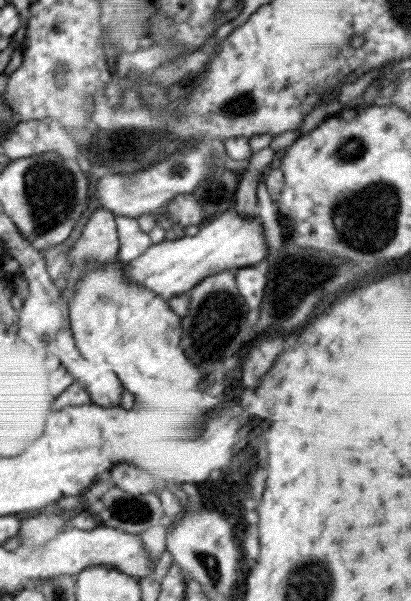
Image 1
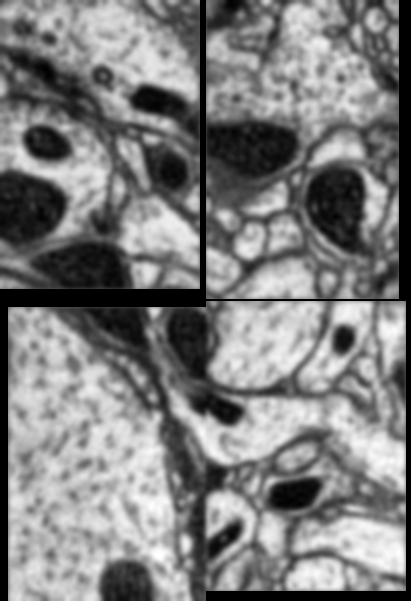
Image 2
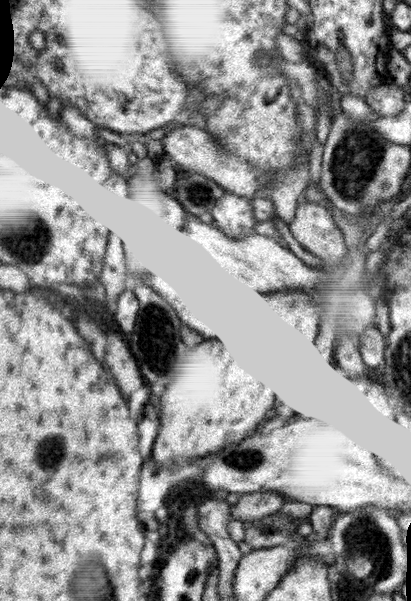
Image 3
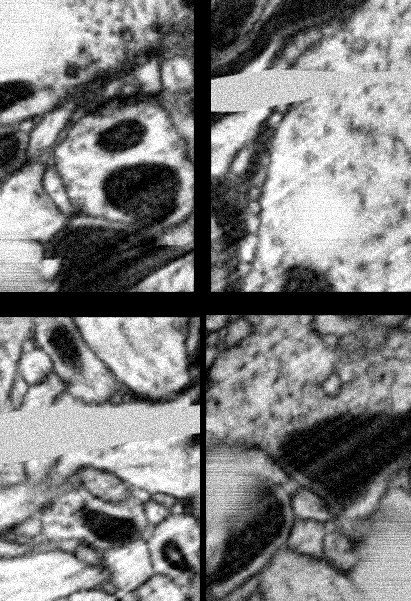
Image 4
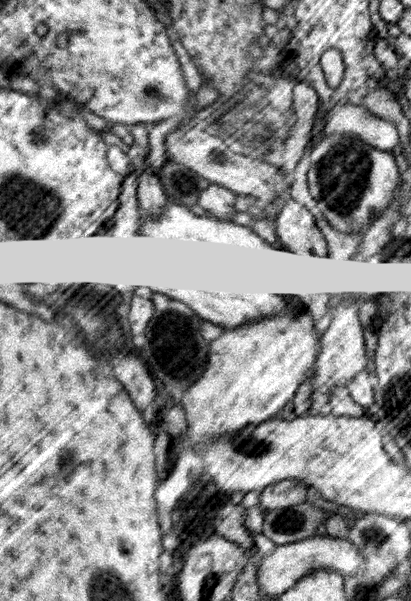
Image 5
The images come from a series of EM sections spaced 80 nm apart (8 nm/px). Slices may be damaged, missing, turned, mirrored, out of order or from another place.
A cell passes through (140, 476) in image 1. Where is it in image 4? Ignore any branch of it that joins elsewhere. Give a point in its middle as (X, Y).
(105, 485)

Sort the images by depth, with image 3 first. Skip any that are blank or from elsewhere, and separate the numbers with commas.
3, 5, 1, 2, 4

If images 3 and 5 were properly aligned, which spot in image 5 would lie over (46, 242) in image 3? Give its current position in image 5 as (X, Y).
(52, 217)

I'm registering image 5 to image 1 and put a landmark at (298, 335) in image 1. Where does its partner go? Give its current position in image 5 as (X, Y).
(96, 363)

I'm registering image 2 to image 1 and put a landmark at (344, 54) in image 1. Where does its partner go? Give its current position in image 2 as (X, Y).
(45, 48)

